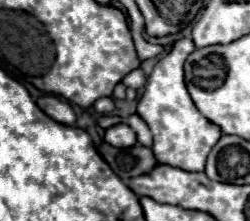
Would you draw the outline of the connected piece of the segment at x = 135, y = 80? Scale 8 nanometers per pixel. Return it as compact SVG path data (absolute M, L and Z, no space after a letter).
M137 68L137 70L133 70L133 72L129 72L125 78L123 78L123 84L125 86L129 86L129 88L141 88L143 84L145 84L145 76L143 76L143 72L141 72L141 68Z

